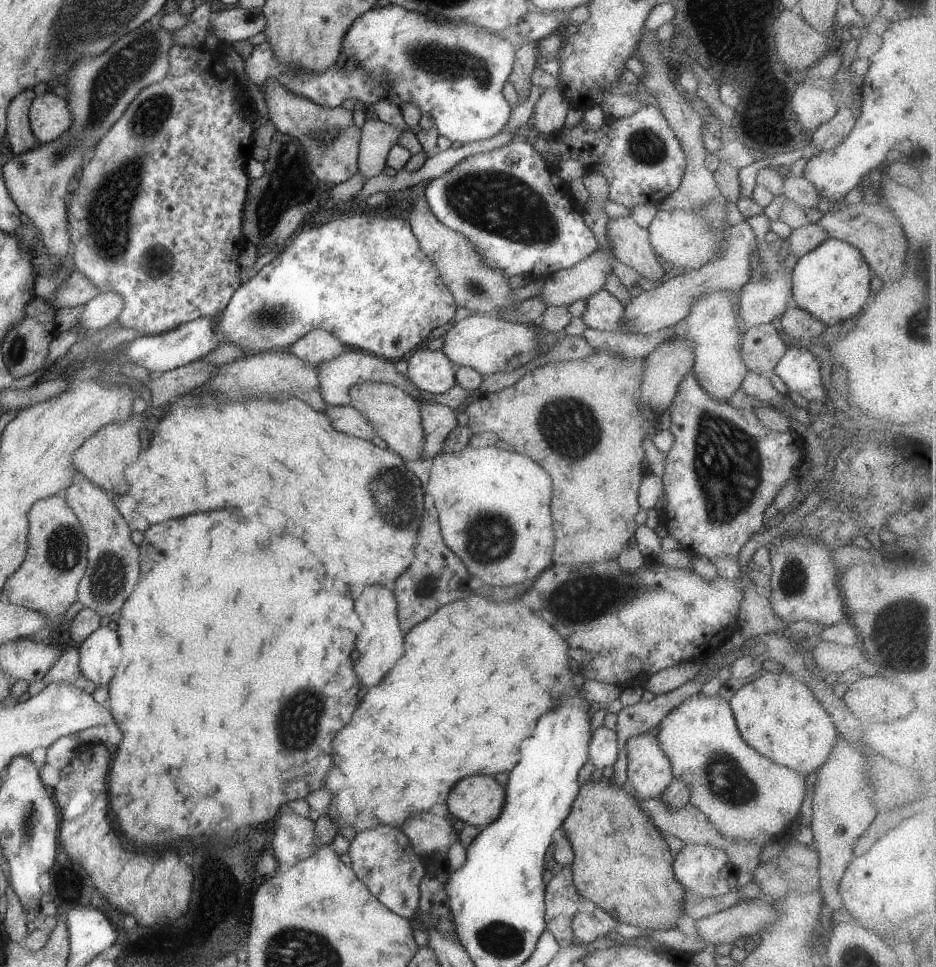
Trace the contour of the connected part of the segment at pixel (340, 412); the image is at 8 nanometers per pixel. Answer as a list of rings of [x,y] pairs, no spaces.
[[[329,405],[325,412],[333,427],[341,433],[370,441],[375,430],[371,422],[357,409],[350,405]]]

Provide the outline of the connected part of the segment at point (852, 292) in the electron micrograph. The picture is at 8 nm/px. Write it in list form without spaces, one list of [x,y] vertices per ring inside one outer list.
[[[828,238],[808,254],[799,257],[793,268],[793,305],[808,311],[826,326],[843,323],[868,304],[873,273],[862,253],[854,246]]]

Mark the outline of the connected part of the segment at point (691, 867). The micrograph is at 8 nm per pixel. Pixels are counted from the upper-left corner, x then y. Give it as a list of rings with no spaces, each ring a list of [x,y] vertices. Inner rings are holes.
[[[685,843],[675,854],[673,869],[675,877],[684,885],[685,890],[695,892],[700,897],[719,897],[739,888],[736,882],[739,874],[737,868],[723,850],[710,845]]]

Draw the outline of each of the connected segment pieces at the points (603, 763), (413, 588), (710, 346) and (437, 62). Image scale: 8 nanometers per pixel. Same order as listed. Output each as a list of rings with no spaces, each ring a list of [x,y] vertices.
[[[602,725],[591,734],[589,744],[589,759],[596,768],[604,769],[617,761],[619,746],[617,734]]]
[[[426,510],[418,536],[414,540],[412,562],[394,582],[396,584],[394,594],[398,600],[398,618],[400,618],[400,628],[403,633],[406,634],[418,622],[432,616],[440,606],[444,606],[452,600],[458,600],[458,598],[468,598],[472,592],[468,588],[468,580],[473,582],[464,562],[448,548],[442,538],[438,519],[427,515]]]
[[[721,289],[701,295],[692,305],[690,314],[680,322],[683,337],[693,342],[695,363],[692,372],[698,384],[708,396],[725,403],[741,388],[747,373],[741,359],[742,333],[733,309],[734,296],[735,293]]]
[[[391,4],[386,7],[370,9],[350,24],[342,39],[340,59],[343,63],[352,64],[354,66],[358,64],[361,69],[373,77],[376,83],[381,83],[385,88],[384,99],[389,99],[399,110],[405,102],[409,101],[420,109],[422,115],[430,114],[435,120],[439,134],[449,138],[454,145],[461,146],[463,144],[473,143],[474,141],[489,139],[500,133],[504,129],[504,126],[506,126],[508,118],[510,118],[510,110],[513,108],[510,106],[508,100],[506,100],[505,94],[503,93],[503,86],[505,82],[509,80],[510,73],[512,72],[516,49],[512,38],[508,38],[502,33],[494,33],[493,31],[473,24],[456,24],[452,21],[447,21],[444,17],[433,17],[432,15],[409,11],[398,5]]]

